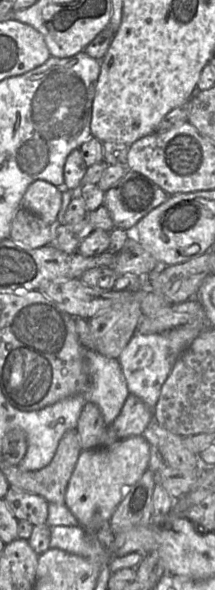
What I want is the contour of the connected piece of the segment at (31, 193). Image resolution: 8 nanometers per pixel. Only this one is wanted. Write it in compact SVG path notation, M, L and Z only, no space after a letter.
M36 180L29 185L22 198L22 207L38 215L47 224L58 224L62 192L55 185Z

